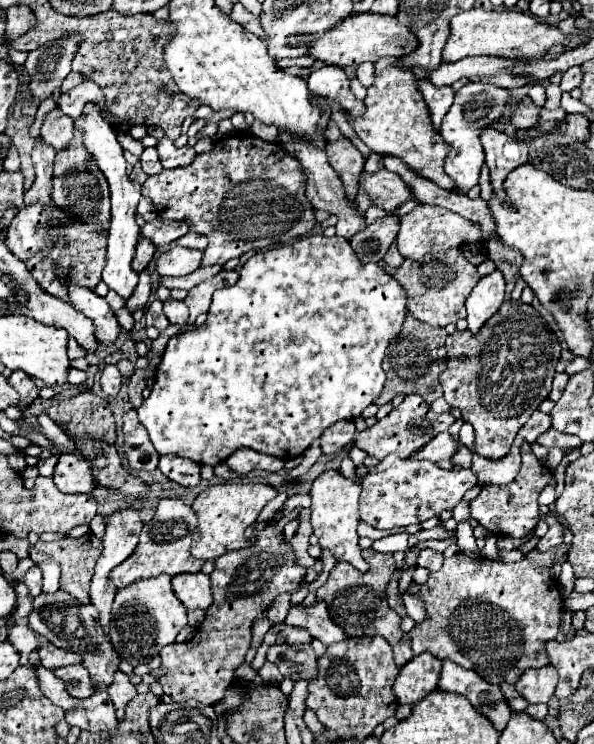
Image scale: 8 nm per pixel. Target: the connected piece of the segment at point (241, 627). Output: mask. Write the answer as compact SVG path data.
M270 524L270 538L258 536L252 546L216 558L214 572L210 574L214 602L206 610L204 622L190 642L170 644L160 652L162 668L166 668L166 674L160 676L164 694L178 704L190 698L210 706L220 702L234 680L236 668L250 650L252 622L270 608L278 594L296 592L304 584L306 572L306 568L296 564L290 542L284 540L282 530L276 530L274 524Z

